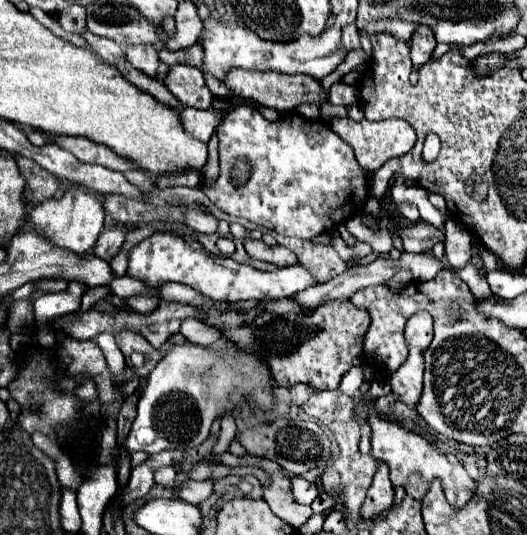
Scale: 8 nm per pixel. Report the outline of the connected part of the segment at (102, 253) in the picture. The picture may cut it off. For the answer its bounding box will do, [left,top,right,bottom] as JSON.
[93,227,125,263]

